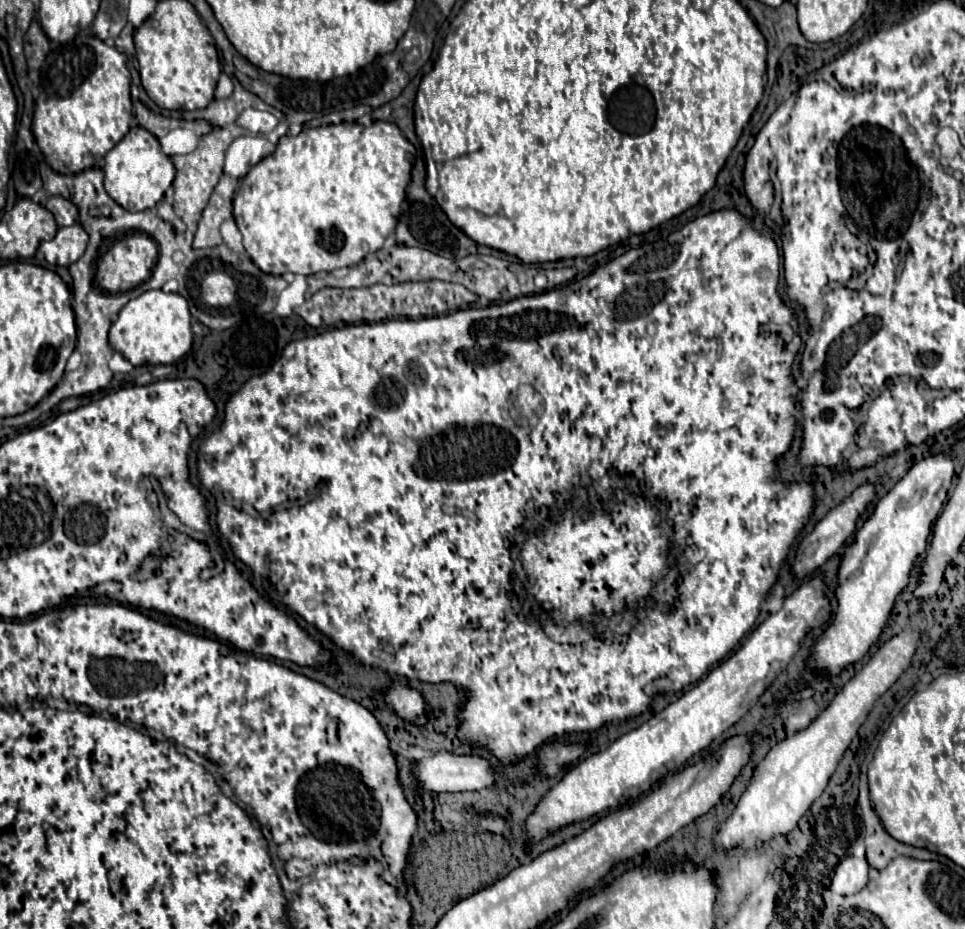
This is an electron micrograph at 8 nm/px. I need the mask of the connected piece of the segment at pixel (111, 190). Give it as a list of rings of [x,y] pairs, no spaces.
[[[141,126],[131,128],[125,138],[105,154],[104,160],[105,190],[117,204],[121,204],[129,212],[153,208],[175,178],[175,166],[171,158],[161,152],[157,138]]]

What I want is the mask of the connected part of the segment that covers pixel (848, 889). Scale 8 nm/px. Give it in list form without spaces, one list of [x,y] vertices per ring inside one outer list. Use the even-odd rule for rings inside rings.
[[[847,856],[835,868],[835,876],[831,880],[831,890],[837,894],[855,894],[869,880],[869,862],[867,858]]]

